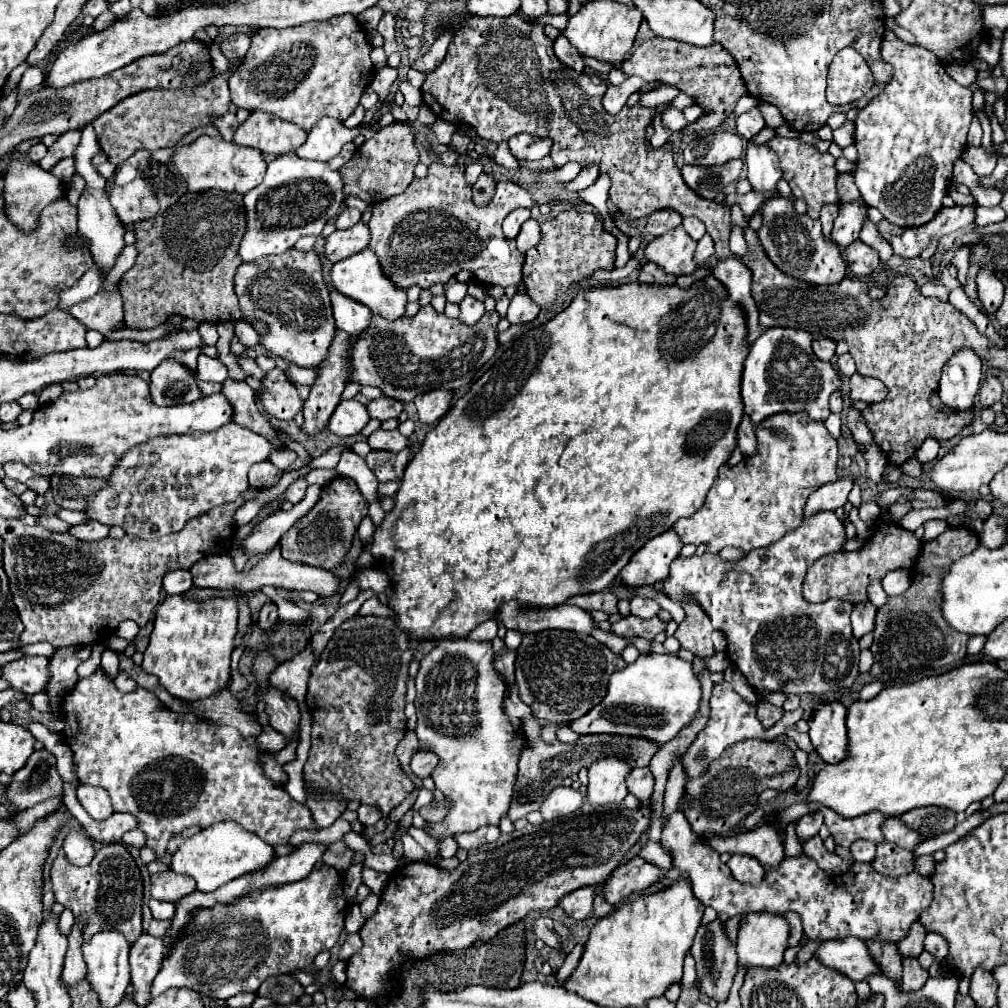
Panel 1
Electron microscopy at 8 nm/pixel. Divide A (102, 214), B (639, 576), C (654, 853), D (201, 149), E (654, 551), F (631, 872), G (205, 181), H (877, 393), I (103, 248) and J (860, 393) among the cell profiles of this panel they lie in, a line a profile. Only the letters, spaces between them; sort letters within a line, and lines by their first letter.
A I
B E
C
D G
F
H J

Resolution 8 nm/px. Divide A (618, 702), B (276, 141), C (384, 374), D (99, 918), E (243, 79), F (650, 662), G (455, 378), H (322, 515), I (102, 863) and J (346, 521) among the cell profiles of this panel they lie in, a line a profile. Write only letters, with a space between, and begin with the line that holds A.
A F
B
C G
D I
E
H J

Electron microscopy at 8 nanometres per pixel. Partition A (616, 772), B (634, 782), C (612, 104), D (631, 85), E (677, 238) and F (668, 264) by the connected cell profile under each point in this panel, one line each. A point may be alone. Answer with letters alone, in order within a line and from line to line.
A
B
C D
E F

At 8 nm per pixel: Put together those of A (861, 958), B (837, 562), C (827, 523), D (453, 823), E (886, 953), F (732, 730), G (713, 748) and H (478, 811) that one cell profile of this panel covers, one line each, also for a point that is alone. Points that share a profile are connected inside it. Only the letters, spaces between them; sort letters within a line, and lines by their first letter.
A
B
C
D H
E
F G

